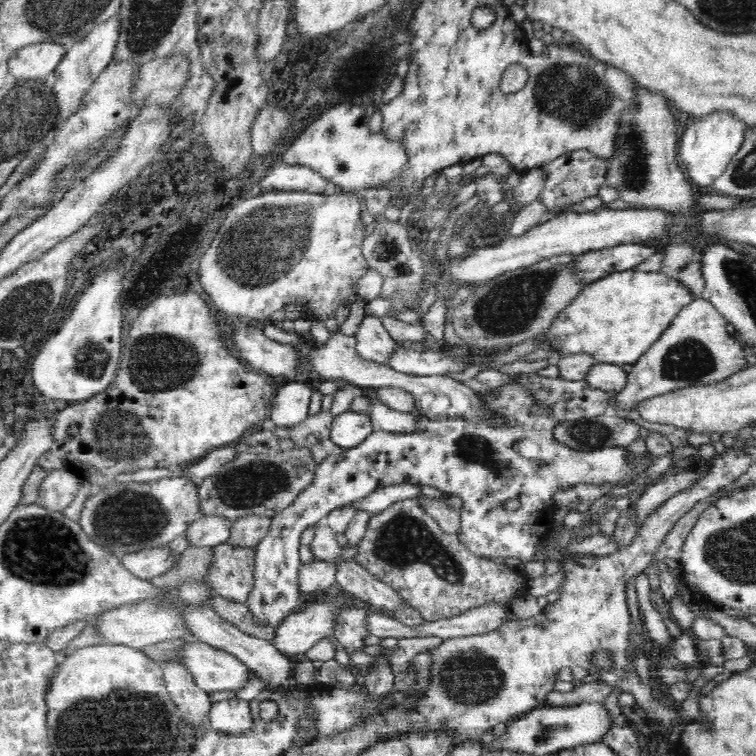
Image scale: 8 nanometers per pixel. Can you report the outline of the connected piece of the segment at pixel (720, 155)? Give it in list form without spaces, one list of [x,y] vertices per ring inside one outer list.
[[[707,114],[686,126],[679,143],[678,156],[686,167],[686,174],[691,178],[694,188],[712,186],[713,182],[727,169],[734,156],[740,151],[745,138],[746,125],[732,114]]]

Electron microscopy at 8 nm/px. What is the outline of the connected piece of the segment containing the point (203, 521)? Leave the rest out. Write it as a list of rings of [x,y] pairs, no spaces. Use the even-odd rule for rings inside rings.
[[[201,514],[186,530],[191,545],[216,547],[230,538],[234,521],[224,516]]]

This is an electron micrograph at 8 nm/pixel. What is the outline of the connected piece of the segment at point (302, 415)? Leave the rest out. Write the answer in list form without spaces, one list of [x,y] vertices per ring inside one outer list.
[[[284,382],[274,393],[269,409],[274,425],[291,428],[306,420],[312,394],[312,390],[300,382]]]

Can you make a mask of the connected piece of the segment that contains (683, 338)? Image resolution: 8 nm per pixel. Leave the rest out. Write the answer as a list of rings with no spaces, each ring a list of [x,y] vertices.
[[[699,297],[684,306],[660,339],[633,364],[628,385],[614,396],[616,405],[621,410],[629,410],[644,399],[680,388],[723,382],[749,368],[744,349],[727,331],[725,318],[708,297]]]

